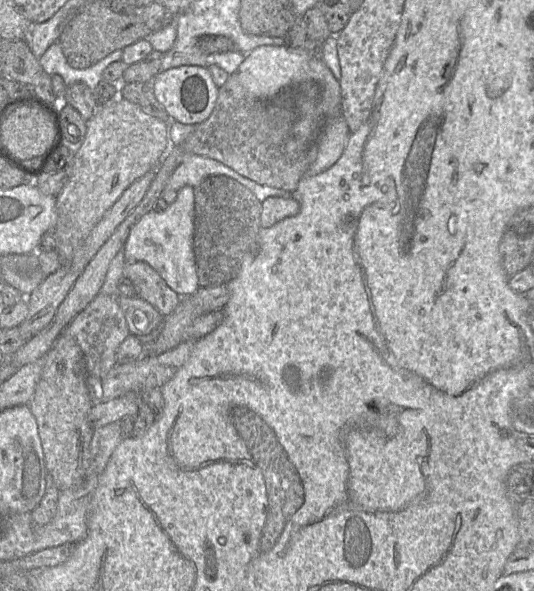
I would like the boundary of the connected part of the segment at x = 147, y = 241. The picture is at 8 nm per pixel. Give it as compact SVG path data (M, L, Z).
M186 185L165 210L157 212L152 209L131 228L123 246L126 262L146 262L181 297L193 295L199 288L193 250L194 216L194 188Z

